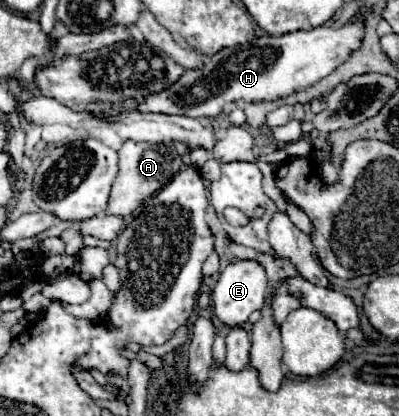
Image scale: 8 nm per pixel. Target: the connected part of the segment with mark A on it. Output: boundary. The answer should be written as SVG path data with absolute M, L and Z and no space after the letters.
M127 140L119 150L119 174L113 182L107 212L117 216L131 216L141 204L143 198L149 198L153 192L161 190L169 180L181 170L181 152L185 150L183 144L177 142L163 142L163 144L149 144L149 142L133 142Z

